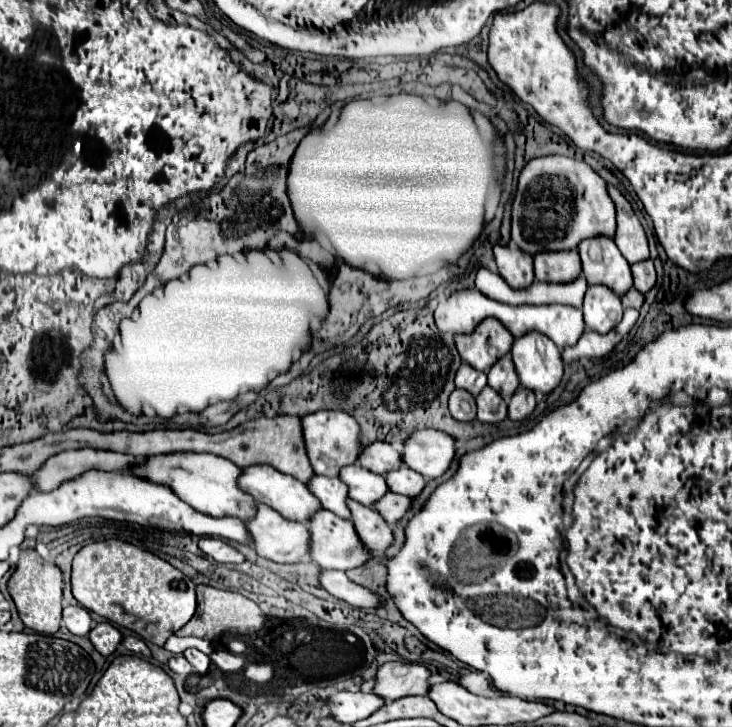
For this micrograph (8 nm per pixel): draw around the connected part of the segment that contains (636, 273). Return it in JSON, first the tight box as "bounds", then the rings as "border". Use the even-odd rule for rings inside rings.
{"bounds":[632,260,656,294],"border":[[[652,260],[636,262],[632,266],[632,276],[634,276],[634,288],[640,290],[642,294],[648,292],[656,284],[656,270],[654,270]]]}

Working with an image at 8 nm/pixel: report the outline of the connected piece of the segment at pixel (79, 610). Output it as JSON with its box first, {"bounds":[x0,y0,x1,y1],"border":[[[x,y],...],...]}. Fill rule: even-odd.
{"bounds":[62,606,90,636],"border":[[[66,606],[62,612],[64,626],[76,634],[76,636],[86,636],[90,632],[90,614],[82,606]]]}

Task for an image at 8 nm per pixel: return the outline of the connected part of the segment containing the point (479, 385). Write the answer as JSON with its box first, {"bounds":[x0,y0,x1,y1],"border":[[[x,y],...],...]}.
{"bounds":[456,364,486,396],"border":[[[462,364],[456,372],[456,388],[464,388],[478,396],[478,392],[486,386],[486,374],[480,370],[472,370],[470,364]]]}

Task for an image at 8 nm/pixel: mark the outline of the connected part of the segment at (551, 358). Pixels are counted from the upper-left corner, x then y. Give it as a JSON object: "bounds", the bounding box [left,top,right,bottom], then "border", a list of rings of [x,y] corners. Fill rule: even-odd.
{"bounds":[512,332,562,392],"border":[[[528,332],[514,340],[512,360],[520,378],[520,386],[540,392],[550,392],[562,378],[562,358],[556,344],[540,332]],[[544,342],[544,354],[538,352],[536,344]]]}

